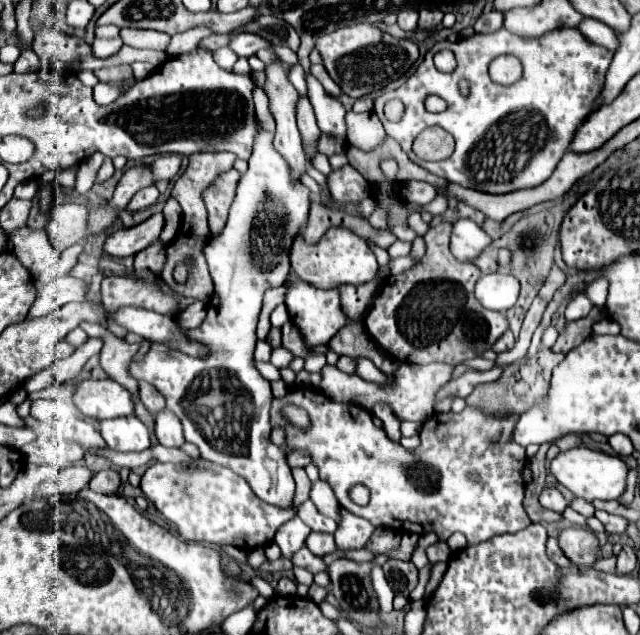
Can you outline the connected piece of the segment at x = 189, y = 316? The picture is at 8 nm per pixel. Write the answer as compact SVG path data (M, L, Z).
M198 300L198 302L190 304L184 312L180 312L180 316L176 318L176 322L182 328L198 328L204 318L206 318L206 302Z

